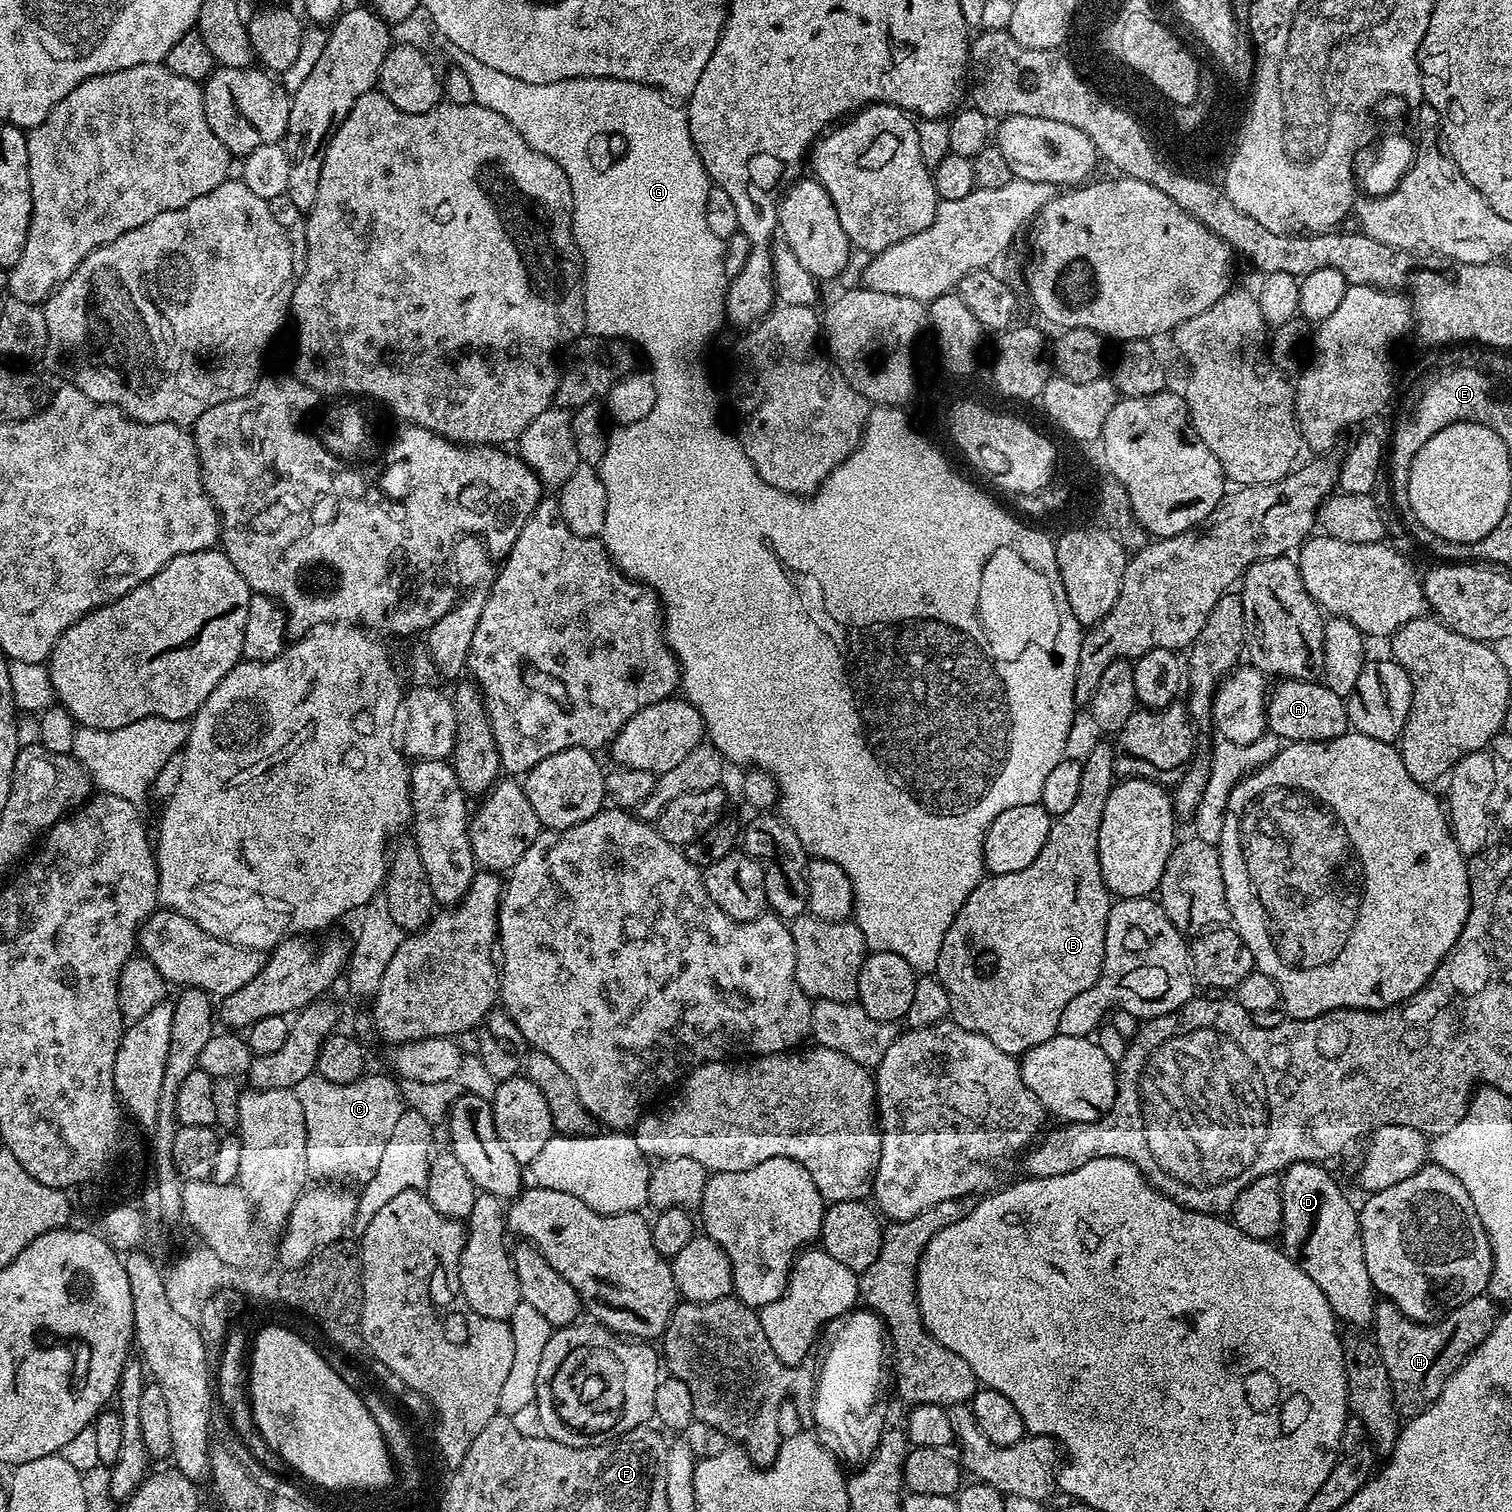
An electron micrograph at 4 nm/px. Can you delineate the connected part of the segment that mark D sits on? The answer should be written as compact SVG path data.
M1301 1162L1284 1169L1283 1247L1294 1253L1296 1263L1314 1278L1318 1290L1326 1294L1326 1302L1330 1302L1337 1321L1364 1330L1376 1319L1378 1293L1370 1282L1370 1270L1366 1270L1360 1218L1354 1204L1352 1208L1351 1202L1340 1193L1335 1178L1324 1168L1327 1167L1316 1162Z

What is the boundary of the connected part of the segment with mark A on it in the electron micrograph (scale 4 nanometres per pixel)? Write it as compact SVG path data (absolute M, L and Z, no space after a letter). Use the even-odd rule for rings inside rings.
M1284 678L1280 685L1273 687L1270 692L1270 731L1278 734L1285 742L1319 742L1333 740L1349 731L1348 706L1345 697L1334 694L1333 690L1323 683L1303 684L1300 678Z

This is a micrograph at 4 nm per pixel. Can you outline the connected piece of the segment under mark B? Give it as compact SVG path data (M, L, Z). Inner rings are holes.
M1096 744L1088 752L1088 757L1083 757L1082 763L1082 786L1078 786L1078 798L1074 798L1074 806L1066 810L1066 814L1055 817L1052 821L1052 829L1046 838L1046 846L1042 846L1042 854L1026 866L1026 870L1014 870L1014 874L1002 874L994 876L985 875L972 893L966 898L966 902L956 912L954 922L950 922L950 930L946 930L946 938L942 938L942 950L938 950L934 976L945 988L949 996L948 1016L952 1023L962 1026L962 1030L970 1030L974 1034L982 1034L998 1050L1002 1050L1007 1056L1019 1058L1025 1052L1054 1038L1060 1031L1062 1022L1062 1010L1070 1006L1073 998L1078 998L1082 990L1090 990L1090 986L1096 984L1100 977L1100 968L1104 964L1104 943L1106 942L1106 918L1110 907L1110 893L1104 879L1102 870L1098 862L1098 830L1102 826L1102 814L1106 810L1106 798L1112 793L1114 787L1114 773L1112 771L1112 744Z

